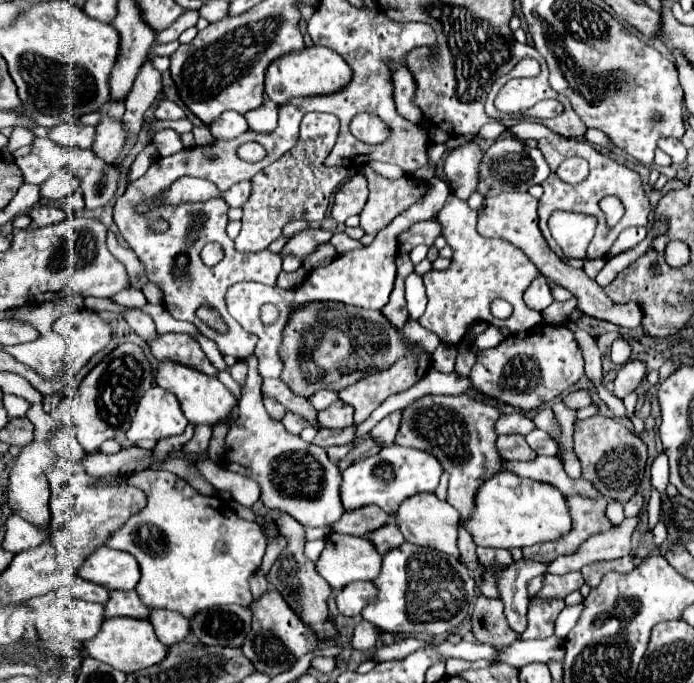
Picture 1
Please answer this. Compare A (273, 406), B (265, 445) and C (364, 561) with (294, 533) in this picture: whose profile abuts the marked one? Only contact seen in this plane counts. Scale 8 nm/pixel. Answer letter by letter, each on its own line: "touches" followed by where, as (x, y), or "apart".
A: apart
B: touches (294, 518)
C: touches (323, 578)

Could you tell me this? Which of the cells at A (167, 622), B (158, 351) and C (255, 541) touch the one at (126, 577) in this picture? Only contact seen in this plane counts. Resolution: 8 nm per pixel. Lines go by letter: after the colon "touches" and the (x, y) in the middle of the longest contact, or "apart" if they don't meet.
A: apart
B: apart
C: touches (132, 557)

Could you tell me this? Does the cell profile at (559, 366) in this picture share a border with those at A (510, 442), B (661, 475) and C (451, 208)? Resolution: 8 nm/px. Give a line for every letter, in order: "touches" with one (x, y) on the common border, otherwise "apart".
A: apart
B: apart
C: touches (527, 329)

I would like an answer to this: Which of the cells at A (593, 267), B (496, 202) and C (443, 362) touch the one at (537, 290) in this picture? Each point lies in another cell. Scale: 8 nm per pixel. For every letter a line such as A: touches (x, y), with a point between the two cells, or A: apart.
A: apart
B: touches (544, 277)
C: apart

